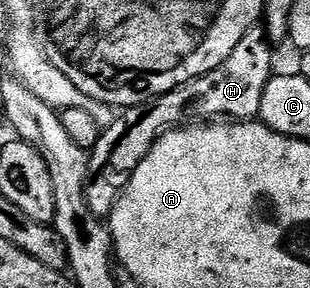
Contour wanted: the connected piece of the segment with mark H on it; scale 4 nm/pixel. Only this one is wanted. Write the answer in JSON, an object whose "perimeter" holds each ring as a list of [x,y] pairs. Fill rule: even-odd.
{"perimeter":[[[254,28],[235,44],[235,52],[202,78],[192,78],[187,84],[176,86],[152,102],[130,106],[118,113],[115,124],[104,127],[101,138],[89,154],[89,175],[85,181],[85,199],[96,218],[108,219],[118,200],[115,193],[123,186],[123,179],[132,174],[138,164],[151,152],[154,142],[168,130],[182,126],[205,124],[210,120],[253,120],[260,112],[264,86],[274,76],[273,50],[264,29]]]}

